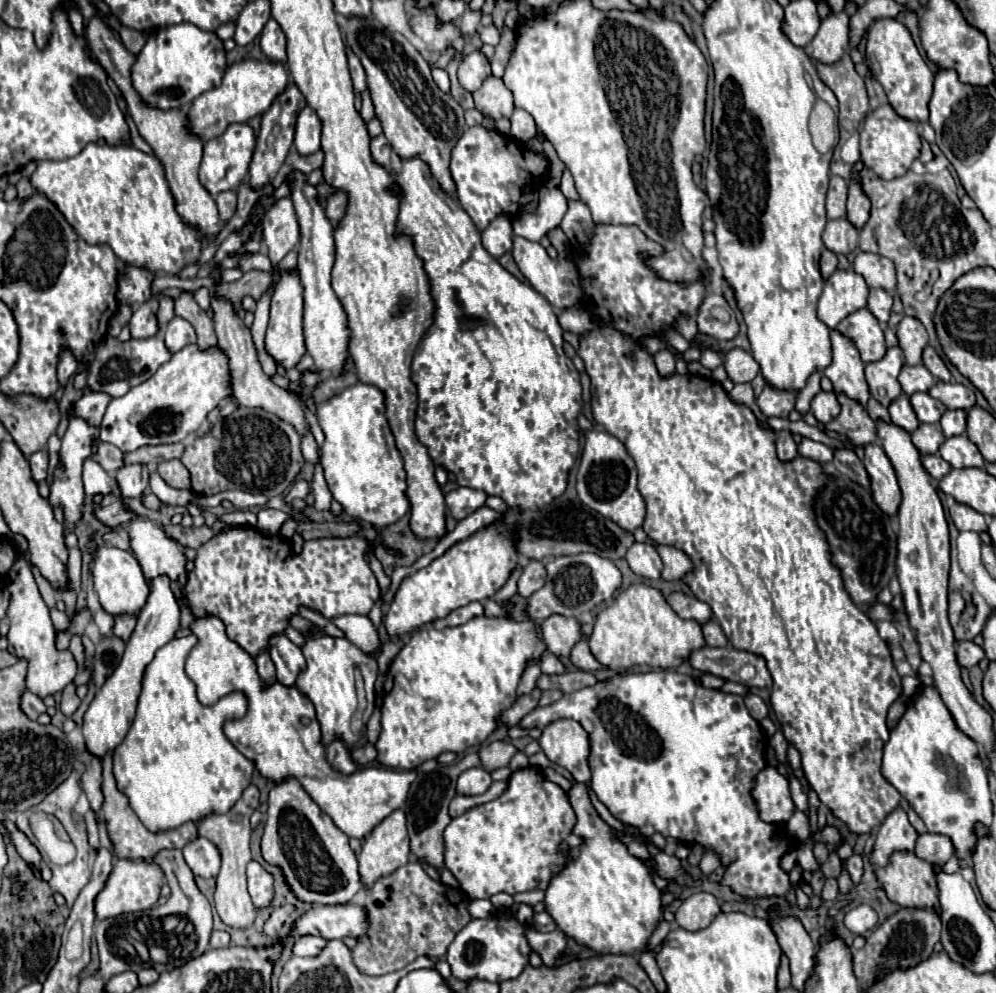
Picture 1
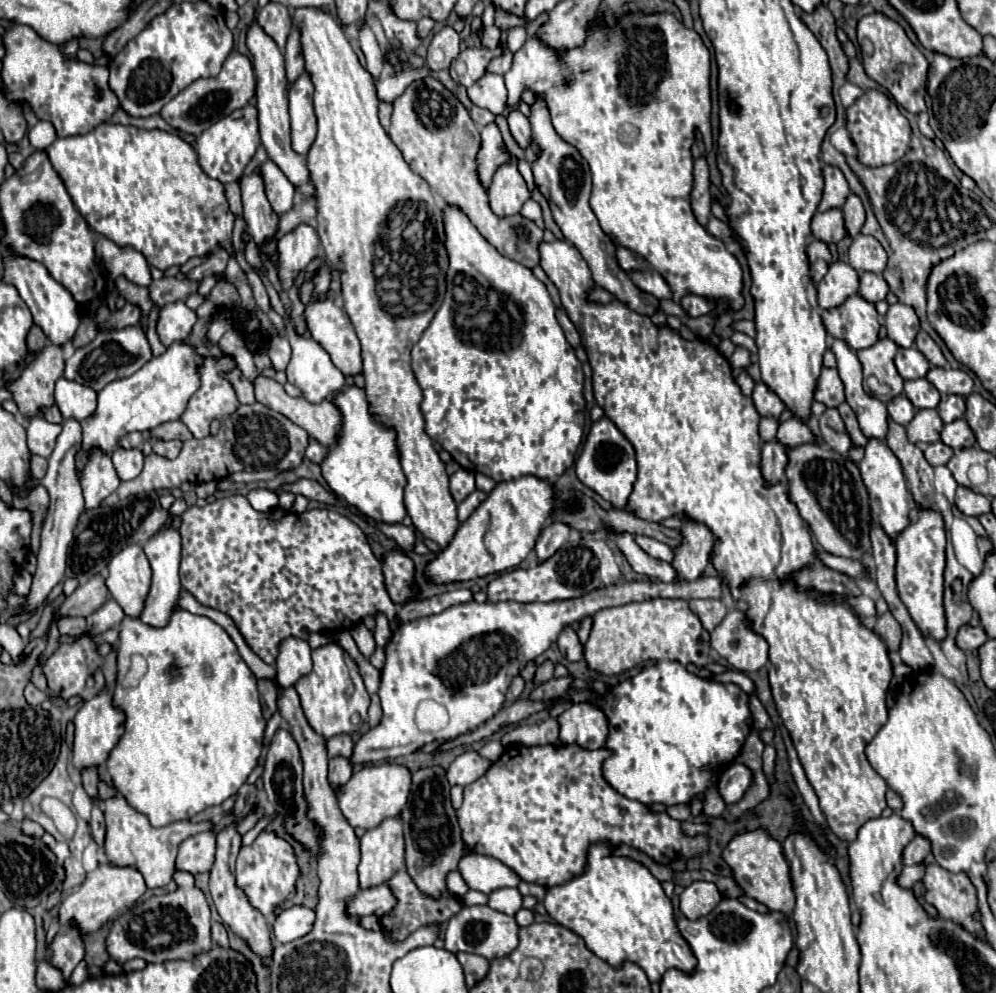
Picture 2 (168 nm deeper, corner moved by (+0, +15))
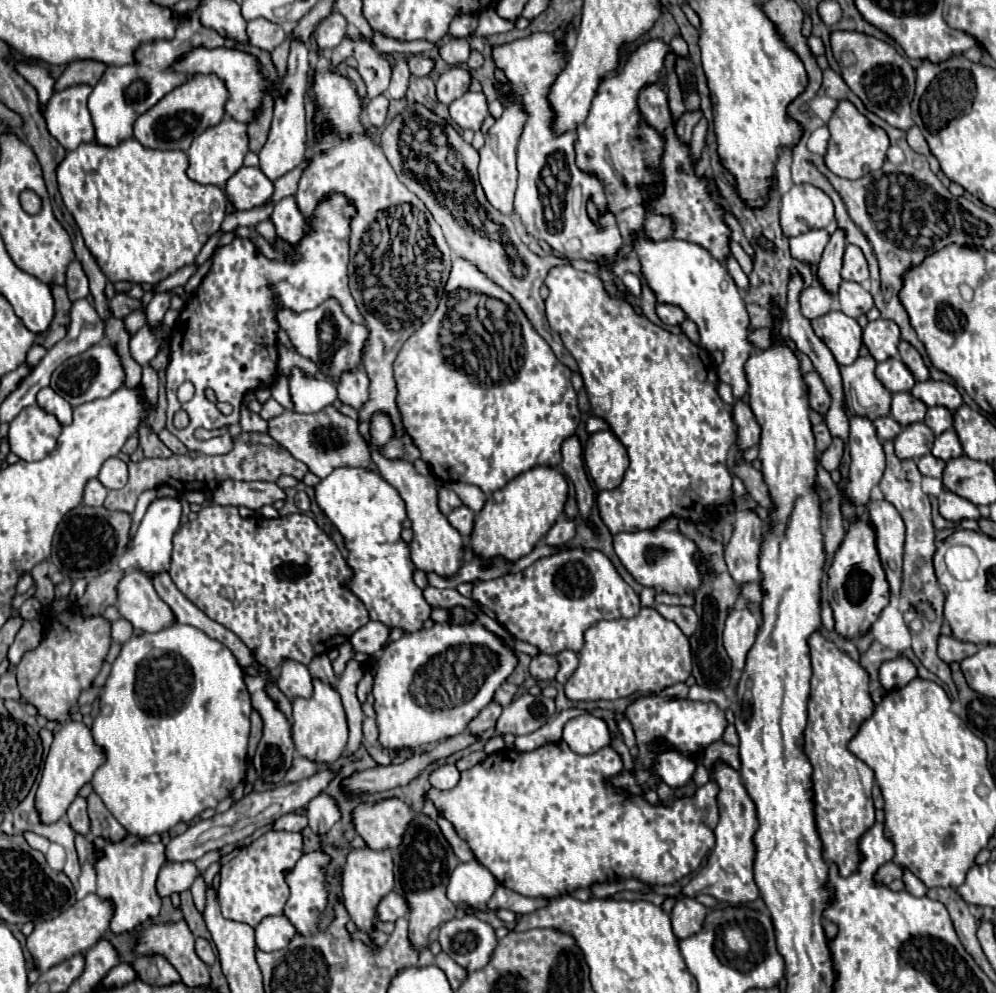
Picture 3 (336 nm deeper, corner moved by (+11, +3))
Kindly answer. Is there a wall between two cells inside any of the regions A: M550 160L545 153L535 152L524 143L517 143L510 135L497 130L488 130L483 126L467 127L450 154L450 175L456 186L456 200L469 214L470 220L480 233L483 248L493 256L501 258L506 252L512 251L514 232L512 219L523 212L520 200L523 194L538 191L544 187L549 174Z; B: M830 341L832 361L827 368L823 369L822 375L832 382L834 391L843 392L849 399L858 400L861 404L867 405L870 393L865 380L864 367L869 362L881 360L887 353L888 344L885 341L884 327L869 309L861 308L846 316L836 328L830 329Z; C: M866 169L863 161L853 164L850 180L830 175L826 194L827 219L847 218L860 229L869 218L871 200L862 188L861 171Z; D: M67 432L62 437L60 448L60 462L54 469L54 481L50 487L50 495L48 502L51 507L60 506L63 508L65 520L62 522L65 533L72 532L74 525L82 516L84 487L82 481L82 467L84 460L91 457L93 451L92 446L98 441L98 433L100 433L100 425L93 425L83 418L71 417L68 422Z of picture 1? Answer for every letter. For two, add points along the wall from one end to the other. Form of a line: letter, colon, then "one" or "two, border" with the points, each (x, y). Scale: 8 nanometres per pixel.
A: two, border (512, 218), (509, 215), (498, 215), (480, 233)
B: two, border (835, 329), (844, 333), (853, 342), (860, 358), (866, 364)
C: two, border (848, 181), (846, 199), (846, 216)
D: one

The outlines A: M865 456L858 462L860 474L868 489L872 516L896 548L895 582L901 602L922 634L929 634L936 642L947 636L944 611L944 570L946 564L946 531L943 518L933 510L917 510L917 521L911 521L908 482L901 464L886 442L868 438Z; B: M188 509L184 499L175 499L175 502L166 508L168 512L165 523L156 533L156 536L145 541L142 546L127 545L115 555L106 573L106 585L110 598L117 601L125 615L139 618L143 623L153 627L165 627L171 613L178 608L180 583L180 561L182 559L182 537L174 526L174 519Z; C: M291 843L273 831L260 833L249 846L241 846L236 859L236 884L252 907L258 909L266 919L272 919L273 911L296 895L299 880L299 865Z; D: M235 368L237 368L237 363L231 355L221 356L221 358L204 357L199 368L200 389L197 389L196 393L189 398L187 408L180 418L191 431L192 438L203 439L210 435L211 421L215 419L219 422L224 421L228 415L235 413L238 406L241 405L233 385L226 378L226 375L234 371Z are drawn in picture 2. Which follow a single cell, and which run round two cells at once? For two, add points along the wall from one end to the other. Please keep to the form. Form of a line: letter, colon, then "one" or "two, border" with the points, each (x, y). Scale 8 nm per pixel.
A: two, border (910, 523), (898, 535), (895, 543)
B: two, border (142, 546), (141, 548), (151, 570), (151, 581), (139, 617)
C: one
D: one

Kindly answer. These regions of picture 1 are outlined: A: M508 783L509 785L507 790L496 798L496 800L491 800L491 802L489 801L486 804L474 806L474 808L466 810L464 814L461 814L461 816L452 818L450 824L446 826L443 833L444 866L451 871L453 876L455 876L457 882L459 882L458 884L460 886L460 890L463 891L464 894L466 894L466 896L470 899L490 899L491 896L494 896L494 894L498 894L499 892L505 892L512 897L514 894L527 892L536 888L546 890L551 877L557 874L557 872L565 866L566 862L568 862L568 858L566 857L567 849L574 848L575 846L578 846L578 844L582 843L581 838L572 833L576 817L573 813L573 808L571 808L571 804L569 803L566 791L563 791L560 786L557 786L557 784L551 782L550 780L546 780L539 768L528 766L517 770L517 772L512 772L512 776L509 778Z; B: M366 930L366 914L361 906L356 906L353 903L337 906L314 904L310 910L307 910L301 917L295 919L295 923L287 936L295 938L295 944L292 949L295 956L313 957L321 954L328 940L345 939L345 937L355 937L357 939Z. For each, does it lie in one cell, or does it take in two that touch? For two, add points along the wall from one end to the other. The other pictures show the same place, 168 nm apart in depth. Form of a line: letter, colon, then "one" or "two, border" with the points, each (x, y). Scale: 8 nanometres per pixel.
A: one
B: two, border (295, 939), (300, 935), (307, 934), (319, 935), (327, 941)

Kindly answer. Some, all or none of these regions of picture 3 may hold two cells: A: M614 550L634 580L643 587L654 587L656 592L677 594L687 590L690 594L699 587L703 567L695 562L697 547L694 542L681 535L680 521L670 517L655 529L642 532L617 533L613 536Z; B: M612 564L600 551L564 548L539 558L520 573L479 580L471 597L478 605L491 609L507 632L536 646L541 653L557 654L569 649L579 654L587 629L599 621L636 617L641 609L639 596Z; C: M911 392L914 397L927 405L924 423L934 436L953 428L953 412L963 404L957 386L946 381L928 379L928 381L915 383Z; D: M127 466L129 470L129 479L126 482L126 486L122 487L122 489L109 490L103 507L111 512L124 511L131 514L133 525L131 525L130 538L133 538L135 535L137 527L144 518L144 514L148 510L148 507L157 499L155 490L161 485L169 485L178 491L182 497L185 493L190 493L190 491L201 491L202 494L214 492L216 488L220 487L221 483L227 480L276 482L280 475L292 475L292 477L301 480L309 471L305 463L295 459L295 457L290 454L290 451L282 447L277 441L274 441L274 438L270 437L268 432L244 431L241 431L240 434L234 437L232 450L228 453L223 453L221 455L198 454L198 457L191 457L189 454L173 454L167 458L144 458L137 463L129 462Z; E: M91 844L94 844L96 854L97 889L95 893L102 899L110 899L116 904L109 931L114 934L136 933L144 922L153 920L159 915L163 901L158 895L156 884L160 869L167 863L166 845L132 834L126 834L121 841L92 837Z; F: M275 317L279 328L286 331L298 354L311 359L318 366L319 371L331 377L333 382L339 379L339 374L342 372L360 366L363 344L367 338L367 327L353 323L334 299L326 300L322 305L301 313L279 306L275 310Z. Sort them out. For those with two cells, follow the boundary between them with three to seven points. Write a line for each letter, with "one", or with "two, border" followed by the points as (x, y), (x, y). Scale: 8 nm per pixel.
A: one
B: one
C: two, border (927, 408), (929, 406), (941, 405), (952, 412)
D: two, border (154, 490), (148, 489), (144, 491), (136, 499), (134, 510), (130, 513)
E: one
F: one

